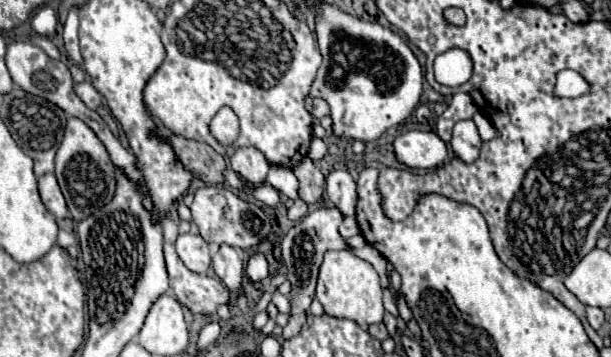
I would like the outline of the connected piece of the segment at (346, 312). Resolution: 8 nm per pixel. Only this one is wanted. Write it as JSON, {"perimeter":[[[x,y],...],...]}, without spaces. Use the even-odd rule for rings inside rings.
{"perimeter":[[[347,249],[325,253],[325,259],[319,269],[315,297],[321,301],[327,315],[351,319],[361,327],[381,323],[383,315],[385,315],[381,293],[383,293],[383,289],[379,285],[379,275],[371,263],[359,259],[357,255],[353,255]]]}

